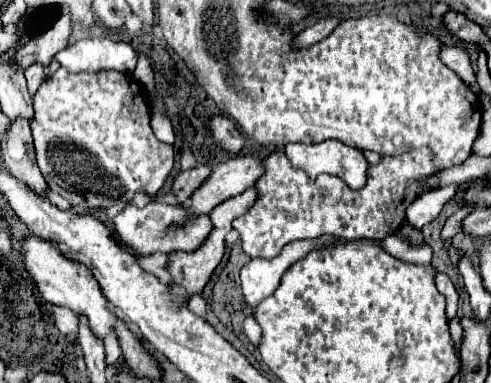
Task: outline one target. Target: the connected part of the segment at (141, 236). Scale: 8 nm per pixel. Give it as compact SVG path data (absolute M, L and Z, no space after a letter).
M150 201L146 207L138 209L134 207L132 203L120 211L114 219L112 219L112 225L114 225L114 233L116 233L116 239L130 247L134 253L138 255L150 255L150 253L170 253L170 251L194 251L200 247L200 243L208 237L208 233L212 231L212 223L208 219L208 215L202 215L198 217L196 221L190 221L186 225L182 225L180 229L176 231L166 231L166 227L170 223L184 223L186 219L186 211L182 207L172 207L172 205L164 205L164 203L158 203L158 201Z

